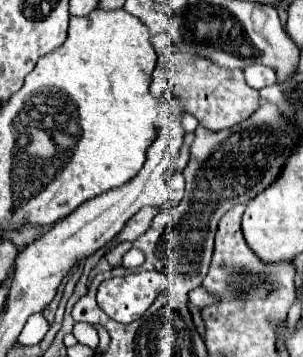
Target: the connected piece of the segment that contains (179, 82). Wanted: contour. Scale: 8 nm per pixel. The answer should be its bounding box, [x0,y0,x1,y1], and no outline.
[150,49,260,131]

